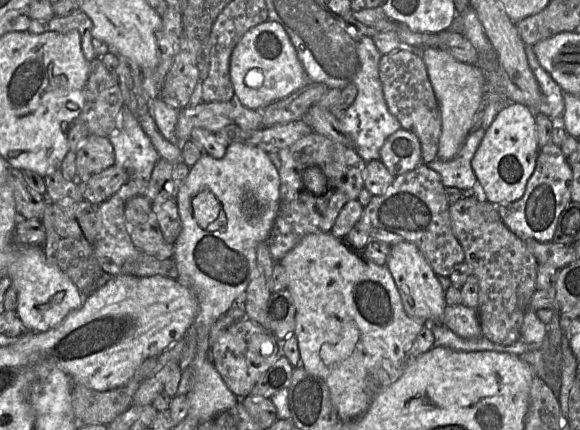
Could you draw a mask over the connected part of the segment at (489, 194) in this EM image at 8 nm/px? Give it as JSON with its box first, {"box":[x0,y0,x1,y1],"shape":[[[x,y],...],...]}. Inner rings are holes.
{"box":[471,102,540,205],"shape":[[[508,102],[485,131],[471,161],[472,169],[483,187],[487,201],[494,205],[508,204],[524,195],[527,181],[535,170],[540,149],[535,114],[522,104]]]}

